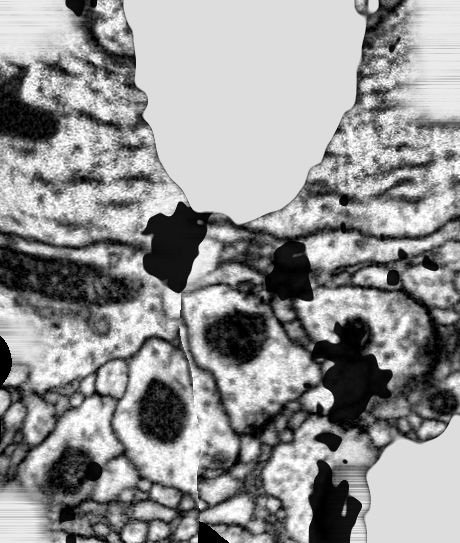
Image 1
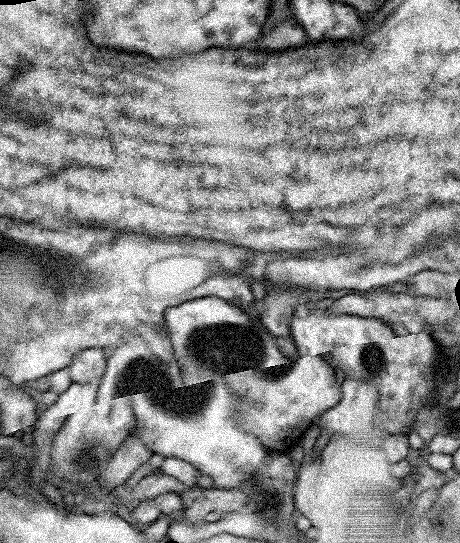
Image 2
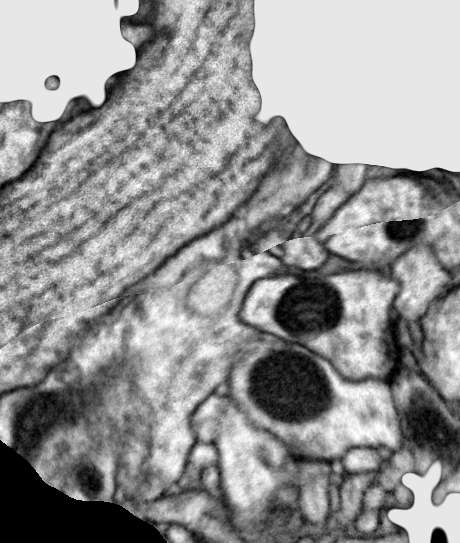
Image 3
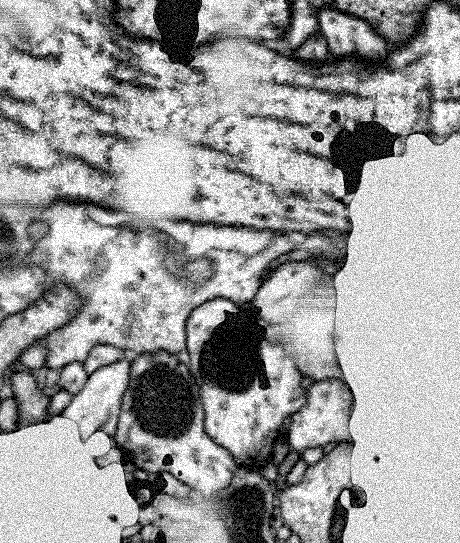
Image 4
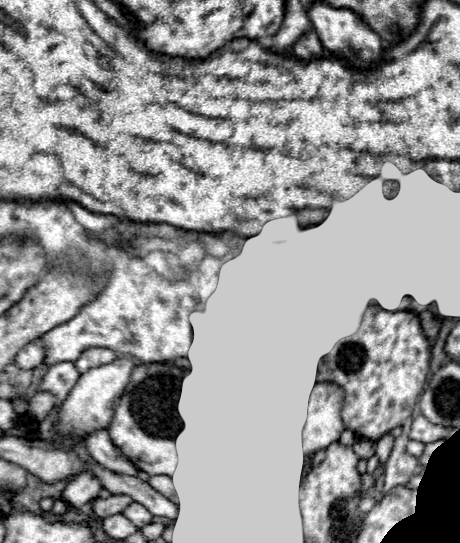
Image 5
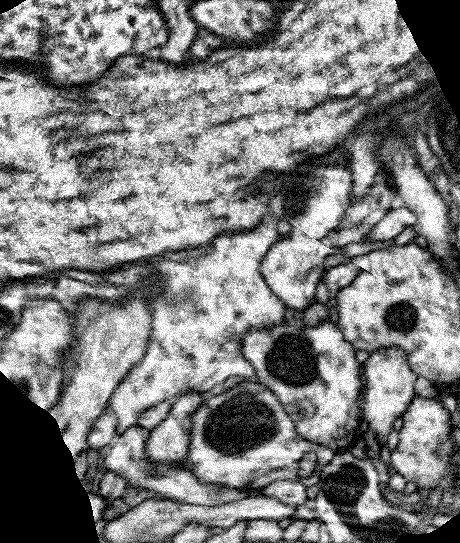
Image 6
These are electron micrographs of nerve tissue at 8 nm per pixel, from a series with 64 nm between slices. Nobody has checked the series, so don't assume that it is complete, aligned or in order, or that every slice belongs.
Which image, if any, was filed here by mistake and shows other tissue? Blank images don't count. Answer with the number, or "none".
none

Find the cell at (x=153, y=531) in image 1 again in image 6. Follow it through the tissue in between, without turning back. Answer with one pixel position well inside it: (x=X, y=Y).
(x=264, y=531)

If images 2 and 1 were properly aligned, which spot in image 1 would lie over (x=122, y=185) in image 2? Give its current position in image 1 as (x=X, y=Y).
(x=140, y=194)

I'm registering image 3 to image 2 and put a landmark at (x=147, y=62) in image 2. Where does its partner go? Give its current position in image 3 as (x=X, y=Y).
(x=14, y=186)

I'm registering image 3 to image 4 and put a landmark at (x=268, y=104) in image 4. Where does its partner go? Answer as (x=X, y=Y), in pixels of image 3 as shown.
(x=123, y=146)

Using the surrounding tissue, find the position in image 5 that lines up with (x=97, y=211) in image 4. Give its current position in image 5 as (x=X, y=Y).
(x=89, y=217)

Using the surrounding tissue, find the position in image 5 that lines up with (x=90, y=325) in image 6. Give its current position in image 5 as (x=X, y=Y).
(x=58, y=261)

